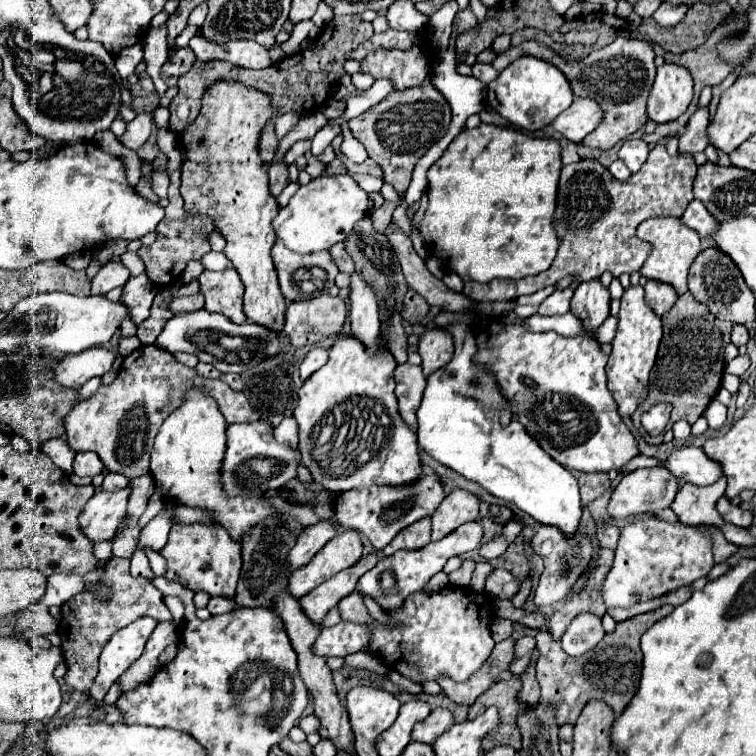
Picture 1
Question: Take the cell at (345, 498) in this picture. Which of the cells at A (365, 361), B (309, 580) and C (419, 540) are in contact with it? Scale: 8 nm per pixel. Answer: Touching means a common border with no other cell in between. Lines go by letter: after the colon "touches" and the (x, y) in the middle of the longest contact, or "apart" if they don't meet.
A: touches (379, 485)
B: touches (351, 528)
C: touches (402, 529)

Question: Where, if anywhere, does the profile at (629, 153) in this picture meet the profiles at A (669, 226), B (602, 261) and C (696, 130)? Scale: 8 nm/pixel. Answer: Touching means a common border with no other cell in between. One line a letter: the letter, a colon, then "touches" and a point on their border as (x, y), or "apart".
A: apart
B: touches (643, 164)
C: apart

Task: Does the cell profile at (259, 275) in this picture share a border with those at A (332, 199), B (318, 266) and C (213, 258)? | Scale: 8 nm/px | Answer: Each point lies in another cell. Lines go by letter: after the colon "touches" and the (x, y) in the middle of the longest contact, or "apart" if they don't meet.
A: touches (272, 225)
B: touches (276, 272)
C: touches (226, 257)

